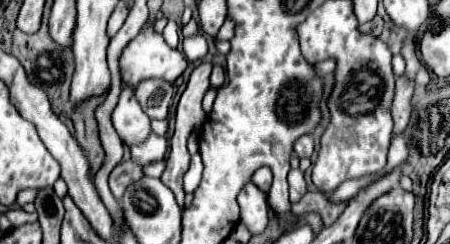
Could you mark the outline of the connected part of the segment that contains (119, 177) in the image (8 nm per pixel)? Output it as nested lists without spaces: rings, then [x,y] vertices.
[[[127,159],[127,161],[121,161],[119,165],[115,165],[115,169],[109,175],[109,187],[111,187],[111,193],[115,195],[115,199],[121,201],[125,187],[129,187],[129,183],[135,183],[141,177],[143,177],[141,165],[135,163],[133,159]]]

